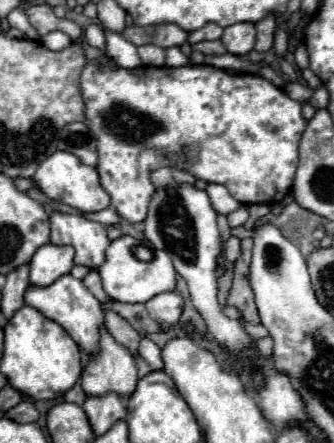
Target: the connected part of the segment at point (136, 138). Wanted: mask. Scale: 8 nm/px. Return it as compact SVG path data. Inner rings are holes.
M101 56L83 68L81 96L85 102L85 122L97 138L97 172L101 186L109 192L111 206L117 214L131 224L145 220L149 198L155 190L151 172L163 166L187 170L207 184L223 184L229 194L243 204L275 204L291 192L299 160L299 140L307 120L301 116L301 102L291 100L283 90L257 74L227 74L225 70L209 66L139 66L127 70L111 66L107 58ZM245 116L265 118L267 128L263 128L263 120L255 126L255 122L245 120ZM265 162L267 182L253 182L253 176L265 170Z

